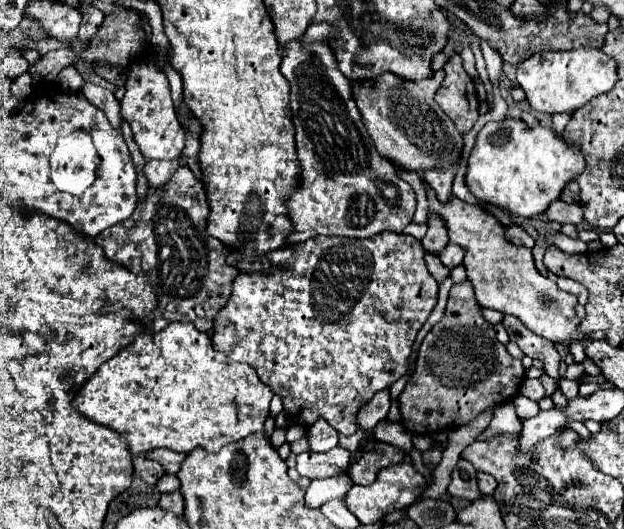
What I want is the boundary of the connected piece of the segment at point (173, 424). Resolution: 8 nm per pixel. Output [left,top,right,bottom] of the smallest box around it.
[73,321,271,455]

